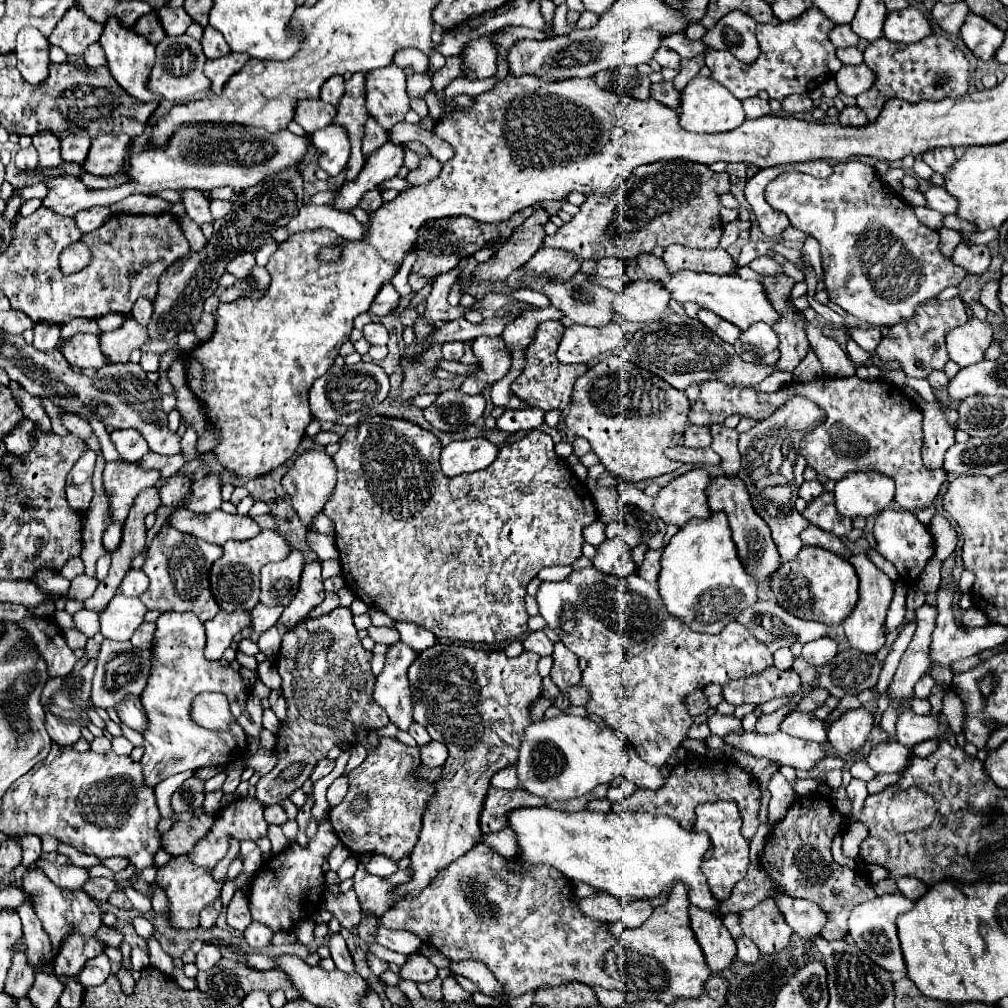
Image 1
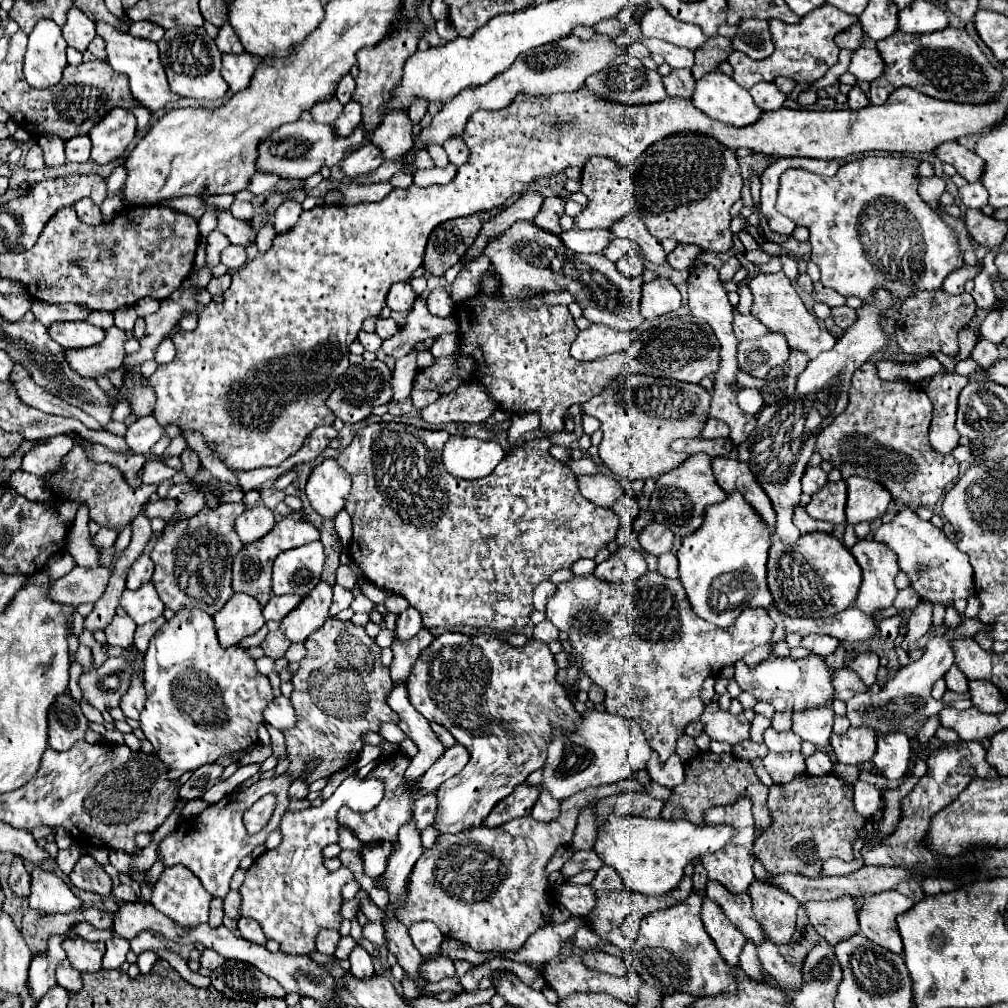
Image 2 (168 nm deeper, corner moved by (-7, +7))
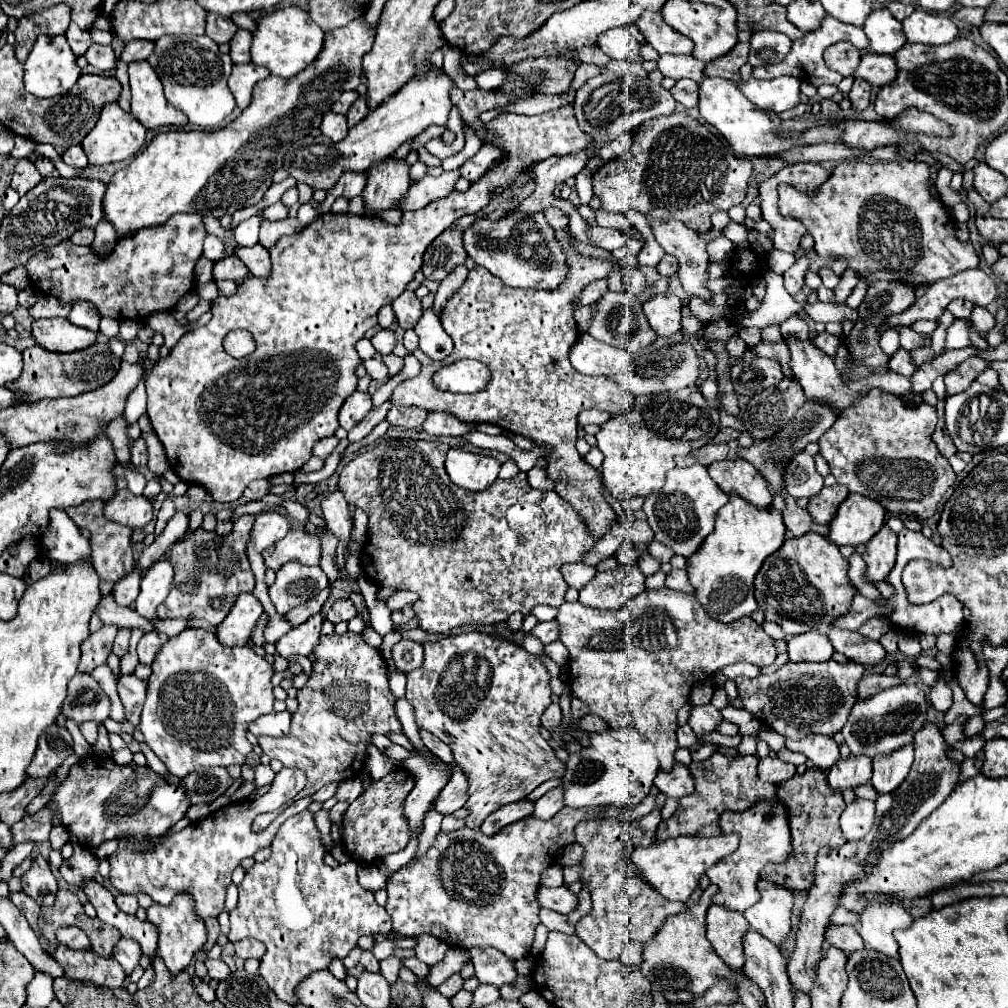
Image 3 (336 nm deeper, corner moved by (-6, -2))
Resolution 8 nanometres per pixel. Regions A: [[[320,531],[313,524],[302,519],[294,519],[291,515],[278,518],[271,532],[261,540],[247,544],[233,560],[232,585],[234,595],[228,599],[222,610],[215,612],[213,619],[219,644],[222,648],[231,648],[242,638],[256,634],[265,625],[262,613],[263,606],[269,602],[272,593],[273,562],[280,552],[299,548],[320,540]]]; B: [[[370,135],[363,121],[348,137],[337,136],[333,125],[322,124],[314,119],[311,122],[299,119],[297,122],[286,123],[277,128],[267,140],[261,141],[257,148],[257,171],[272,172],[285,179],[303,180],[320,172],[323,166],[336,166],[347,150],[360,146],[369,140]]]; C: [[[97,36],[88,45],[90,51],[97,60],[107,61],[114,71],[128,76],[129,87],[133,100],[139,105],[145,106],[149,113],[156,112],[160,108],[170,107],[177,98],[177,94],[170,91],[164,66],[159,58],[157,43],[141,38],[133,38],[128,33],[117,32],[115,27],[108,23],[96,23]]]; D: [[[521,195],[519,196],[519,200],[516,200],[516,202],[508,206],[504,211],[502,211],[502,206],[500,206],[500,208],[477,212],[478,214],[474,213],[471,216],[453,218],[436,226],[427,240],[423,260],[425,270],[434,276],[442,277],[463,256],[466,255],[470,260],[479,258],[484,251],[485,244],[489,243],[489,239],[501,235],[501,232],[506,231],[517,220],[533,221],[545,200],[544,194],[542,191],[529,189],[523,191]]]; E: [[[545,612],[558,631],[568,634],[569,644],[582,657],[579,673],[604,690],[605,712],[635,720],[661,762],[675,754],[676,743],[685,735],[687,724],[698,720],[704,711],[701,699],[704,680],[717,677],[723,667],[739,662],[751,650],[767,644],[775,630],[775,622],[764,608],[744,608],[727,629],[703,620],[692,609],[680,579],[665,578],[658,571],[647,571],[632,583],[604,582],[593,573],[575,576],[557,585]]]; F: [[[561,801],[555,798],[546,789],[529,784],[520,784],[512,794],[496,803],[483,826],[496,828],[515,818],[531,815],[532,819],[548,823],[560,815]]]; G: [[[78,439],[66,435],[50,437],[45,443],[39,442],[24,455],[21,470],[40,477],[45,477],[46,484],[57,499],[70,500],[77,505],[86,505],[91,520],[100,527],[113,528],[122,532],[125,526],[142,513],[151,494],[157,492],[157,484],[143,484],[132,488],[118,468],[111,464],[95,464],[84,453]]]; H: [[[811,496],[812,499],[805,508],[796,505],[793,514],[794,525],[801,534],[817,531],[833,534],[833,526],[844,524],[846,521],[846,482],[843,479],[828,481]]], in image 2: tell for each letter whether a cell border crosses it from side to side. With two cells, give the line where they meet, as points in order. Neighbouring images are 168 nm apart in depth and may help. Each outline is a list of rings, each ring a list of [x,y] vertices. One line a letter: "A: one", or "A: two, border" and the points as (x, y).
A: two, border (235, 593), (244, 592), (251, 595), (262, 607)
B: one
C: two, border (97, 35), (104, 41), (107, 60)
D: two, border (502, 211), (492, 216), (480, 228), (473, 243), (465, 252), (466, 254)
E: one
F: two, border (542, 789), (531, 807), (531, 814)
G: two, border (76, 439), (74, 447), (59, 462), (58, 466), (45, 476)
H: two, border (805, 508), (813, 518), (825, 520), (833, 525)

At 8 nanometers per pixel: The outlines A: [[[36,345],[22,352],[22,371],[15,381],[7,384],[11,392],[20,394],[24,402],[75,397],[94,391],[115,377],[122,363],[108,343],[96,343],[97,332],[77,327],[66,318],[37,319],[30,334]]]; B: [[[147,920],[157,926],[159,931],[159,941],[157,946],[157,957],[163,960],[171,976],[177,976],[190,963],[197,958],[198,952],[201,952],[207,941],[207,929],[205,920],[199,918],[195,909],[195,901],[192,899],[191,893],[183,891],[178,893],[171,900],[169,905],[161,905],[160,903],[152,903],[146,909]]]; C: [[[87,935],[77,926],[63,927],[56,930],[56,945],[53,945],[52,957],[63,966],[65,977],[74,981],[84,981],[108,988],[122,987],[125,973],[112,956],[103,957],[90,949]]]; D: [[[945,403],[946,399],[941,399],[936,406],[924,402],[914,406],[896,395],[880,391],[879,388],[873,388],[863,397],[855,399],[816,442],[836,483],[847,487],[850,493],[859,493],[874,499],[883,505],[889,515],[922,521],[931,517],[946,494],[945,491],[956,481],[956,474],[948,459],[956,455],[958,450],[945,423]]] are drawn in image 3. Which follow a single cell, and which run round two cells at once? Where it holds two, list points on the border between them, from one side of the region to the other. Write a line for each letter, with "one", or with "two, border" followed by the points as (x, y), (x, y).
A: two, border (95, 343), (72, 352), (57, 352), (37, 344)
B: one
C: two, border (56, 944), (62, 943), (74, 949), (89, 949)
D: two, border (936, 406), (937, 422), (931, 438), (938, 451), (947, 459)

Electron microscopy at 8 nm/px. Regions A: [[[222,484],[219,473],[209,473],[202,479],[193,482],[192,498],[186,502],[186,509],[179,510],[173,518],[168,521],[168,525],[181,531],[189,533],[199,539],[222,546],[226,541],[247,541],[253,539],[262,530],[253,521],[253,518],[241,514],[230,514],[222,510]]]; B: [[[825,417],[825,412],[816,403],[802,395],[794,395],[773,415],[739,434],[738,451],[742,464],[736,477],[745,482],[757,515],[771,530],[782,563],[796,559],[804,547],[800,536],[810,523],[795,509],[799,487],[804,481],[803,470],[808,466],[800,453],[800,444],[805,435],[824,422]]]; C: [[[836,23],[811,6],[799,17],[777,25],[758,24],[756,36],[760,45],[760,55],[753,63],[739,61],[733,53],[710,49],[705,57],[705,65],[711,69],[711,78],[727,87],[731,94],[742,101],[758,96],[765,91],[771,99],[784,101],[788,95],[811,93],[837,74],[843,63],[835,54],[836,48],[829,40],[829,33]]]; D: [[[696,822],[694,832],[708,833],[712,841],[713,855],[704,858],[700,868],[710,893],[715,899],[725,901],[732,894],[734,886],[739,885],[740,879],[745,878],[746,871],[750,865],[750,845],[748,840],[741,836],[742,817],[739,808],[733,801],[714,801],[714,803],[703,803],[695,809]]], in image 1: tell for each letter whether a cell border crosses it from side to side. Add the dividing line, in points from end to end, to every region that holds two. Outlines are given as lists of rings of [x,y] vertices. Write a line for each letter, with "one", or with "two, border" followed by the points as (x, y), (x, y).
A: two, border (185, 509), (202, 514), (217, 508), (221, 509)
B: one
C: one
D: one

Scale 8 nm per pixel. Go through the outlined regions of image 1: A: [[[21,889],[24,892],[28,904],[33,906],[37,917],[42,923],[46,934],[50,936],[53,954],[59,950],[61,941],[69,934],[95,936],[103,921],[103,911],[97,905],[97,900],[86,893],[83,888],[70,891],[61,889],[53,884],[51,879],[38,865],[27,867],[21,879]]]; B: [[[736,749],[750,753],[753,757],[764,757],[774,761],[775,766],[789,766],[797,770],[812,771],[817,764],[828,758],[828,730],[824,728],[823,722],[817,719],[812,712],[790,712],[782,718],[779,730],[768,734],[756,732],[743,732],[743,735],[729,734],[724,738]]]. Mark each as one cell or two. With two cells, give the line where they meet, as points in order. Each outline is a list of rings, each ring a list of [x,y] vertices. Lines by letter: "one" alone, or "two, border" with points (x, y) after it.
A: one
B: two, border (779, 730), (806, 740), (826, 744)

